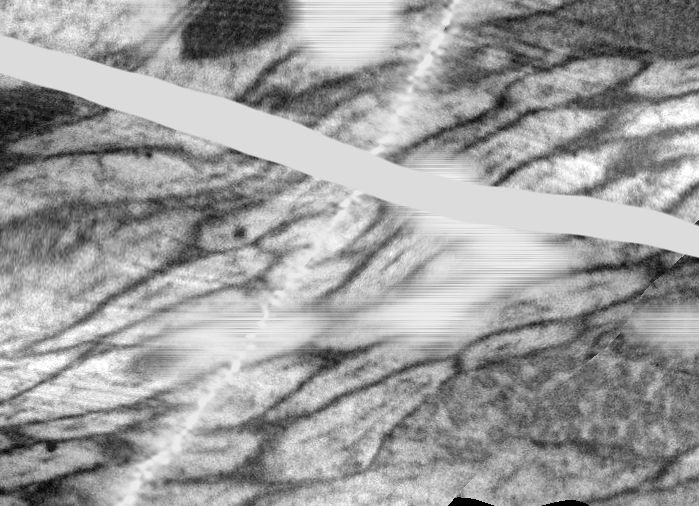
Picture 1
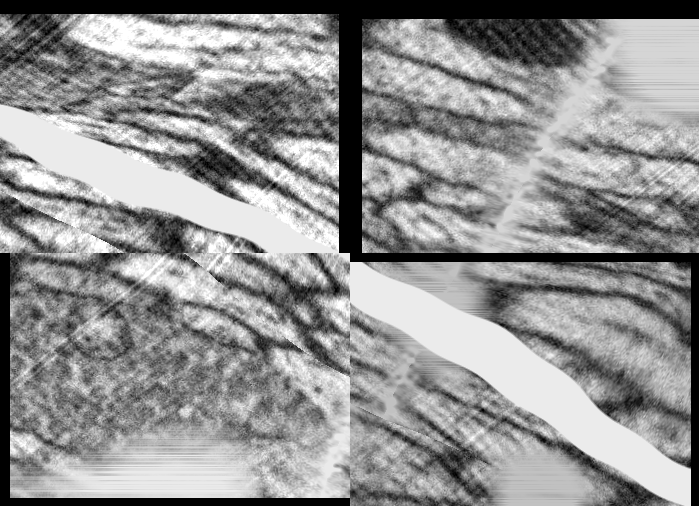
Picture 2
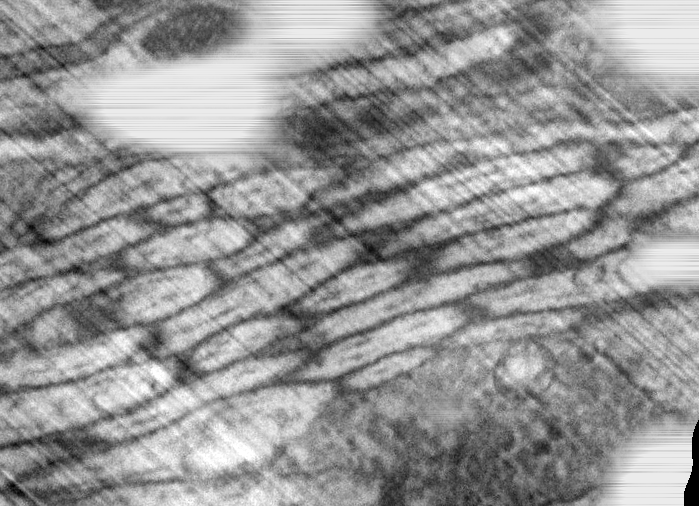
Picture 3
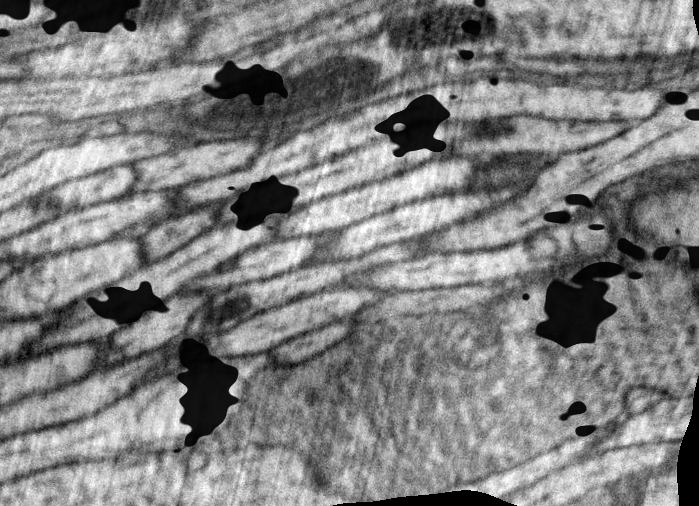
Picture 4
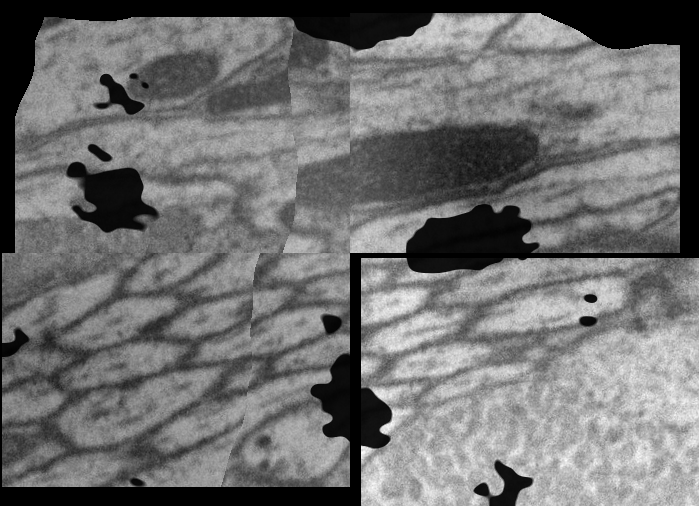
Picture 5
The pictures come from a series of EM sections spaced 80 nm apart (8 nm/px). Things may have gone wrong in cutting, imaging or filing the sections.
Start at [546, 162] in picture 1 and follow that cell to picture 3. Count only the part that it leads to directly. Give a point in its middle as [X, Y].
[360, 283]

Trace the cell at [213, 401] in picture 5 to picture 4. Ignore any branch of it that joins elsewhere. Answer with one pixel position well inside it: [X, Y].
[166, 324]

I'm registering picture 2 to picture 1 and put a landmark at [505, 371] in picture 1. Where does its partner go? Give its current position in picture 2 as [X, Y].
[196, 345]

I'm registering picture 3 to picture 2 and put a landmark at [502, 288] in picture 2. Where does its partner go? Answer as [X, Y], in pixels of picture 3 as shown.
[137, 286]

